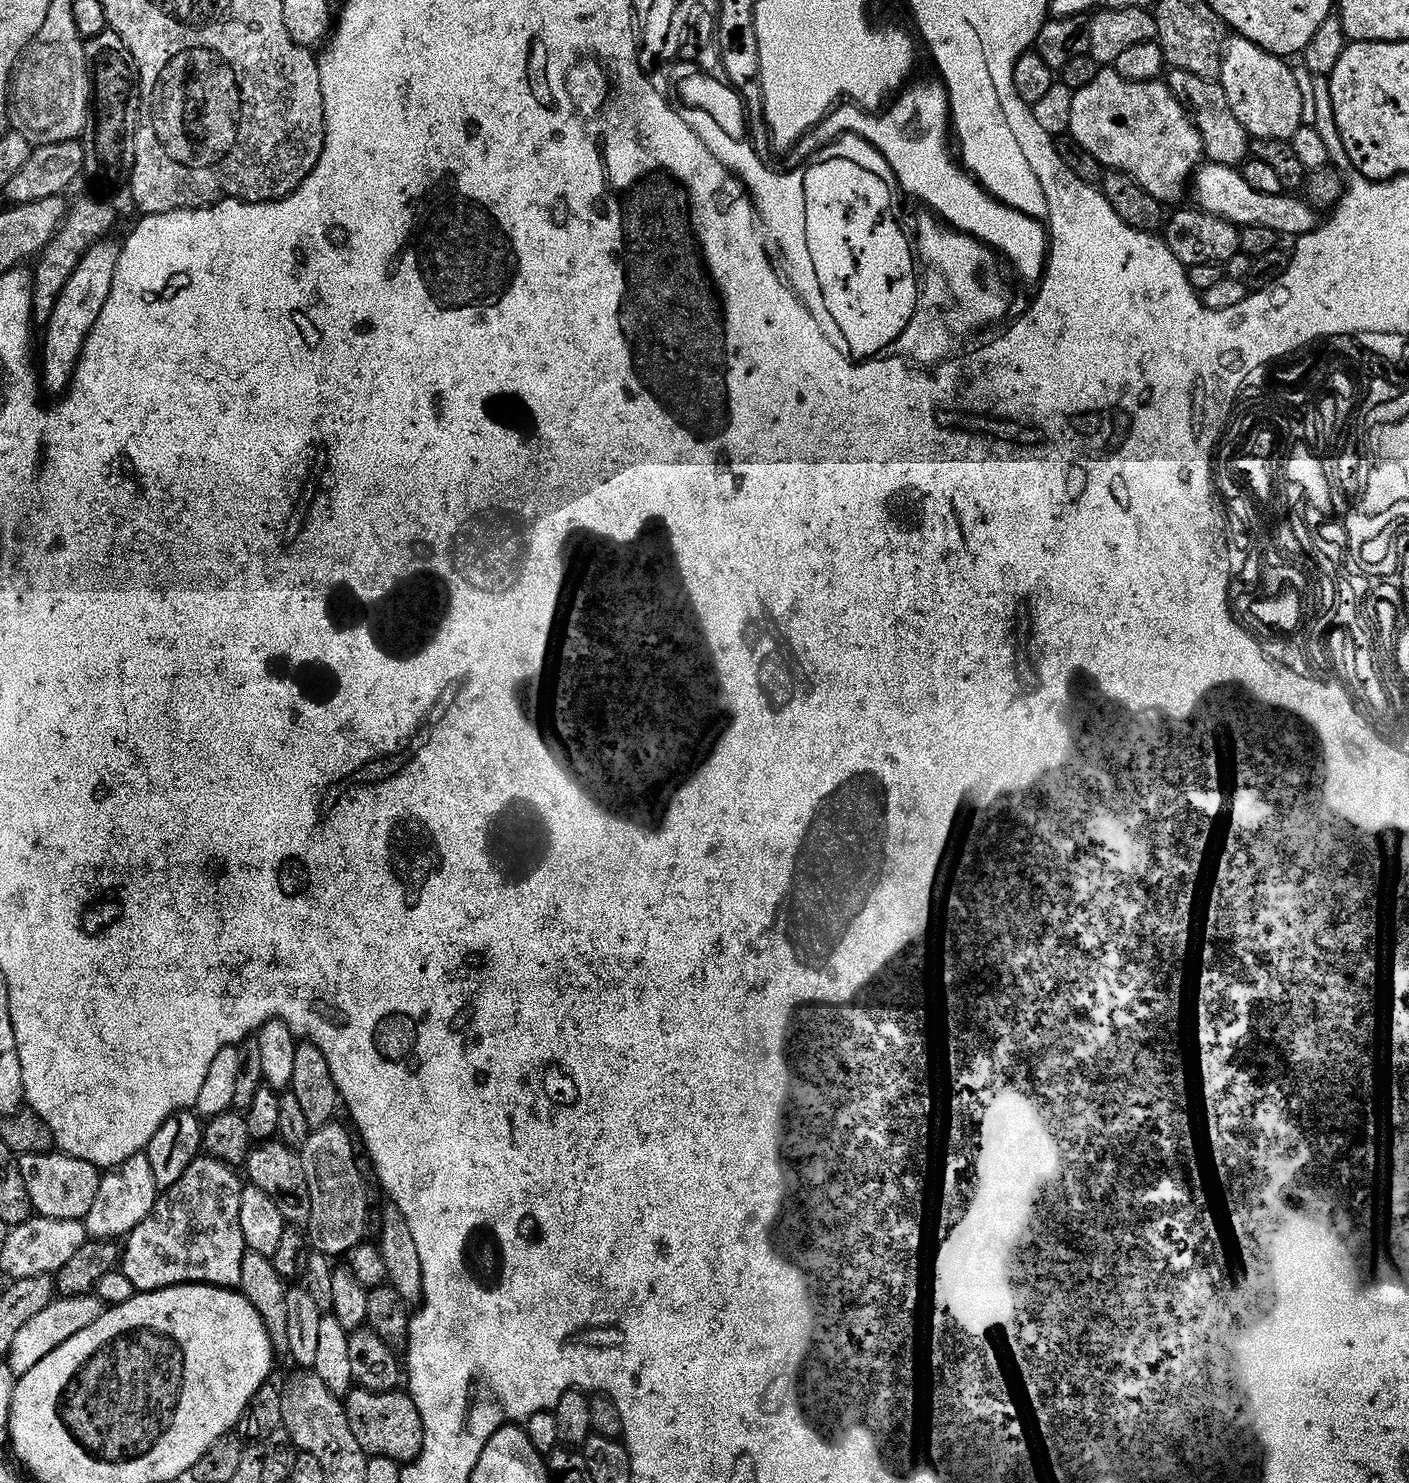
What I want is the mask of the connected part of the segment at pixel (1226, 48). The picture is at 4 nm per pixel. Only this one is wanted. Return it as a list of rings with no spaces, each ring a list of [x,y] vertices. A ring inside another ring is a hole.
[[[1233,35],[1227,37],[1221,48],[1220,74],[1218,83],[1234,110],[1234,118],[1242,122],[1249,137],[1258,140],[1287,140],[1305,123],[1302,90],[1294,82],[1294,71],[1287,68],[1285,61],[1278,56],[1270,55],[1257,44]]]

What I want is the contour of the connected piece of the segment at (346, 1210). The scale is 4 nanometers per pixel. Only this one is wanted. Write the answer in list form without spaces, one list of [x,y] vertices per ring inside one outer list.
[[[340,1122],[315,1129],[300,1152],[306,1178],[310,1181],[310,1222],[306,1235],[311,1247],[324,1256],[347,1257],[348,1252],[365,1243],[367,1237],[364,1235],[368,1232],[368,1192],[356,1165],[357,1145],[353,1133],[349,1132]]]

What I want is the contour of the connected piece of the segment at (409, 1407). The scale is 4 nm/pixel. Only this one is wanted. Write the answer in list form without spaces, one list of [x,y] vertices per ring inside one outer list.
[[[356,1386],[348,1393],[343,1406],[354,1438],[358,1438],[359,1445],[369,1457],[390,1458],[401,1466],[420,1457],[424,1448],[422,1414],[418,1414],[418,1406],[407,1391],[371,1392]]]

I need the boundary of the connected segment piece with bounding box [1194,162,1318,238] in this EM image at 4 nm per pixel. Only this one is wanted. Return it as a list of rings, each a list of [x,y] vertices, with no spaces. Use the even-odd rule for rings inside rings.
[[[1208,162],[1195,173],[1194,184],[1195,180],[1195,207],[1201,212],[1209,212],[1218,218],[1228,220],[1240,228],[1266,226],[1266,230],[1276,233],[1277,237],[1299,238],[1310,234],[1318,227],[1317,209],[1307,200],[1296,194],[1258,194],[1258,190],[1252,189],[1244,181],[1243,171],[1236,168]]]

